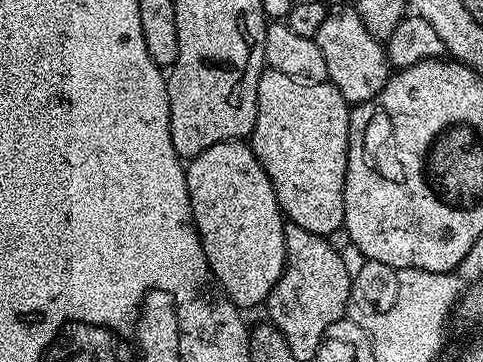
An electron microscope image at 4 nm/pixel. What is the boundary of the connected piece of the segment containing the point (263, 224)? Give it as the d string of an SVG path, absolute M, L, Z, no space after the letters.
M244 141L210 145L201 155L196 155L187 164L184 172L190 193L190 205L200 244L221 291L228 296L236 307L246 311L248 307L260 306L267 300L270 289L280 279L285 267L286 221L274 193L274 185L262 169L258 157L251 146Z

